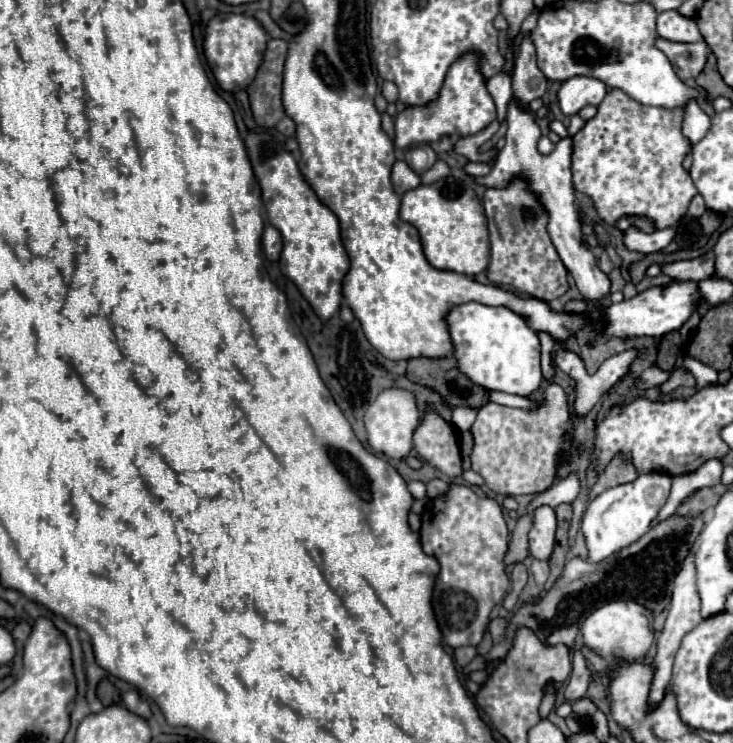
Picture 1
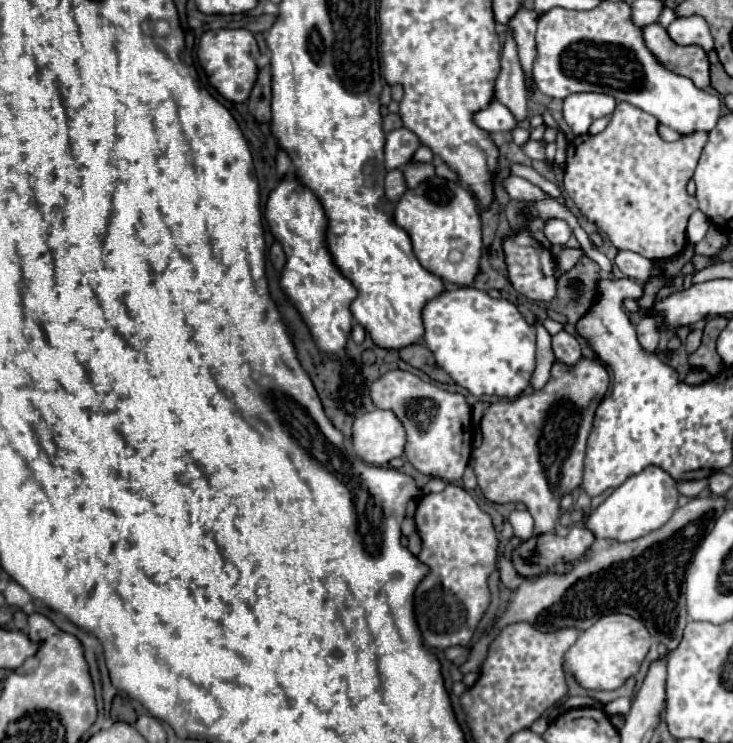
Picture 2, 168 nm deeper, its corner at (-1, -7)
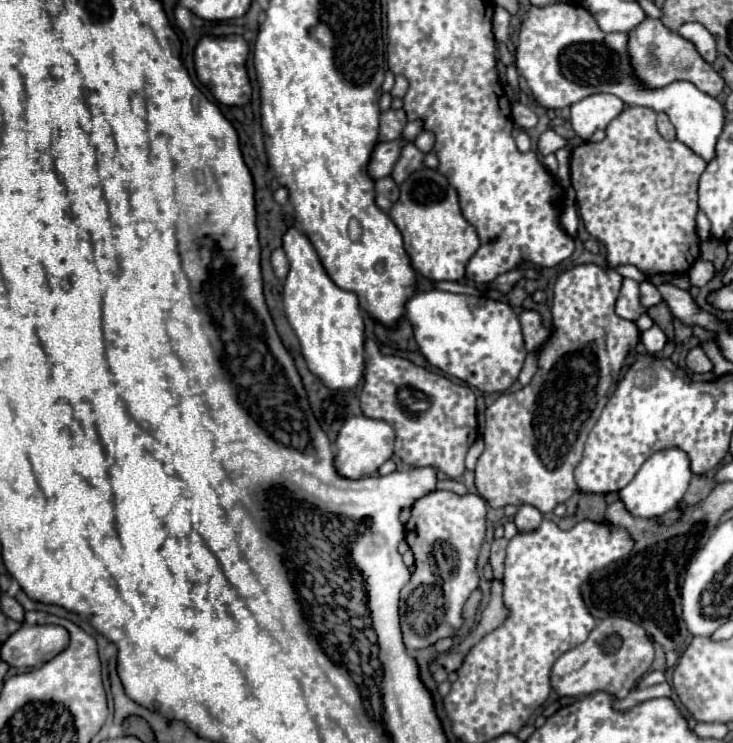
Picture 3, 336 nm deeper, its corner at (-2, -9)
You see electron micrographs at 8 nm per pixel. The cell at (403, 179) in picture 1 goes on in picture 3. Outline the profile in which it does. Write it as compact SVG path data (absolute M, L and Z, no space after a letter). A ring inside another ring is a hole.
M383 177L375 181L375 191L377 191L377 205L383 211L389 211L393 203L399 199L399 187L393 181L393 177Z

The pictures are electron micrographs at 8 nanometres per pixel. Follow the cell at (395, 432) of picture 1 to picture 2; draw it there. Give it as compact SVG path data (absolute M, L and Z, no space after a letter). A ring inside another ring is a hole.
M374 409L352 423L352 449L364 463L382 465L394 457L402 457L404 443L406 443L406 431L392 411Z

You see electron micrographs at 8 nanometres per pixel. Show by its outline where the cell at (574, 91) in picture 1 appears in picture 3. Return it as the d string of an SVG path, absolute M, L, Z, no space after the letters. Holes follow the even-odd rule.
M595 93L583 101L571 105L569 123L577 137L589 141L597 129L605 129L607 123L623 111L623 101L609 93Z

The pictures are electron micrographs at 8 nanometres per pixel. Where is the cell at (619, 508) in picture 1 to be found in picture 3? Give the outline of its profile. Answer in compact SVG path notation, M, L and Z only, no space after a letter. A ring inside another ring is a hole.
M667 449L653 453L637 471L633 481L619 491L619 499L633 517L659 517L675 509L681 503L683 493L691 481L693 473L689 469L689 459L679 449Z

